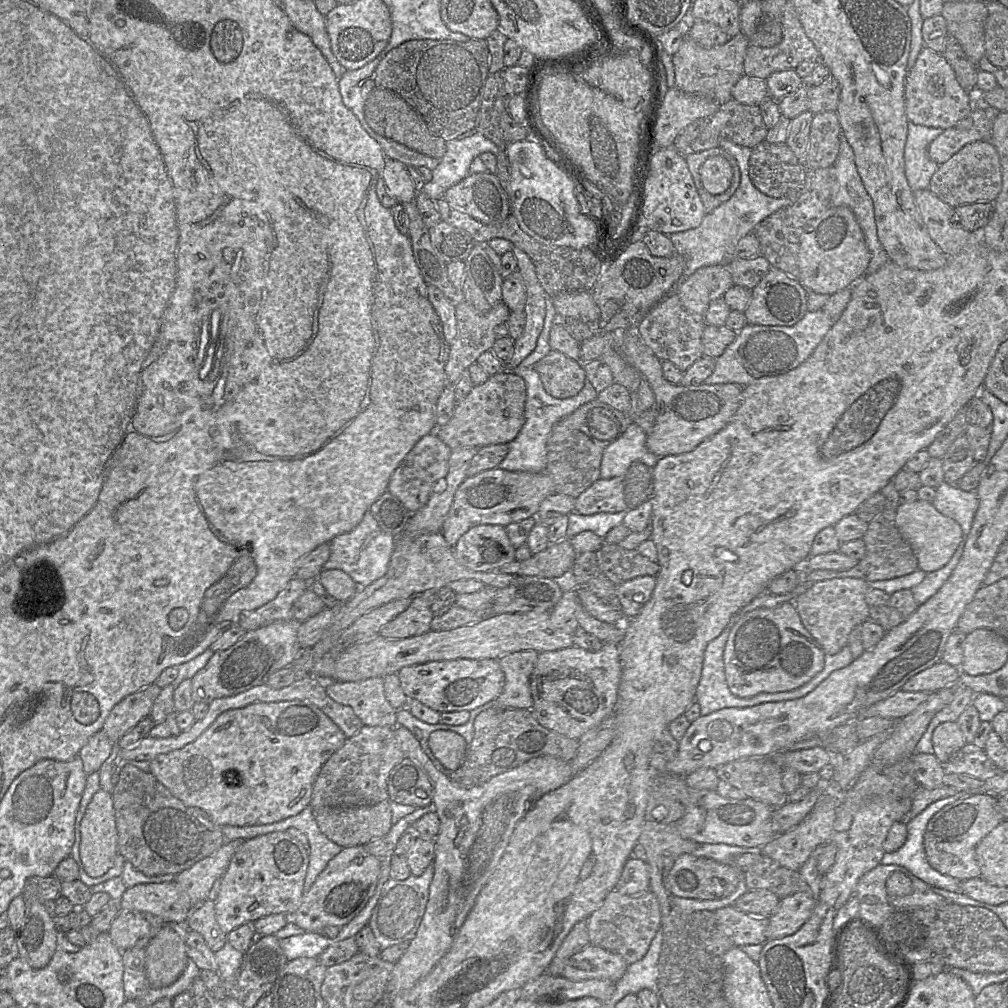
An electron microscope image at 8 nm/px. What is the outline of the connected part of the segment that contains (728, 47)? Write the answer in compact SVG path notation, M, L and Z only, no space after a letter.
M742 33L726 43L712 48L703 48L688 35L684 35L678 51L672 56L674 87L688 94L706 96L718 104L731 99L731 90L744 75L743 62L750 39Z

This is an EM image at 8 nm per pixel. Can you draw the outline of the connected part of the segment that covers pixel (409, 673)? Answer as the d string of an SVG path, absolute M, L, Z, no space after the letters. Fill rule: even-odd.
M455 659L407 666L397 676L408 700L417 700L438 712L471 711L494 699L504 686L498 659Z

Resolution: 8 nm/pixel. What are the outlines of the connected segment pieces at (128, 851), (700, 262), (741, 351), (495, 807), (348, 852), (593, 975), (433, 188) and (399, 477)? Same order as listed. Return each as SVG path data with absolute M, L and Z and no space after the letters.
M126 765L112 790L112 800L118 834L118 854L146 876L178 875L195 863L215 853L226 841L222 827L196 807L189 807L161 784L151 772Z
M727 139L720 140L719 147L736 159L740 170L739 187L729 200L705 214L701 224L697 228L668 235L674 245L675 253L685 258L685 268L679 281L665 297L670 293L674 293L679 283L693 274L697 269L705 266L725 264L730 259L736 259L731 258L731 256L741 238L751 233L763 219L772 213L793 204L787 197L770 197L753 185L748 169L749 158L752 152L751 148L735 144Z
M807 291L807 312L793 326L746 324L735 339L715 359L712 374L705 379L707 385L734 383L745 387L761 377L776 376L798 367L814 351L834 324L821 309L831 295Z
M396 725L394 731L404 756L414 761L432 782L432 809L439 818L440 828L435 838L434 873L425 913L415 937L394 964L384 999L389 1002L428 975L445 955L478 894L498 865L517 823L541 796L559 788L572 777L569 762L553 756L539 756L481 785L463 788L435 768L407 728Z
M363 846L343 848L332 858L318 875L308 892L302 896L297 910L291 915L292 921L305 932L321 933L329 926L343 927L356 917L373 896L381 871L381 860L368 854Z
M589 944L566 960L560 976L573 981L602 979L617 982L628 965L621 955Z
M480 132L461 140L446 141L446 152L437 167L431 170L432 178L421 191L433 201L443 198L447 189L469 174L472 160L484 152L496 156L499 148Z
M435 432L424 435L394 470L387 490L397 497L410 513L416 513L427 504L434 493L440 493L446 488L445 477L450 454L451 448Z

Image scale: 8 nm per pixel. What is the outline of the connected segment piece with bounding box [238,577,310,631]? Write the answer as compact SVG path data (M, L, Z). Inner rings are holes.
M293 577L274 599L243 614L238 626L250 631L276 621L293 619L293 604L309 588L309 582Z

